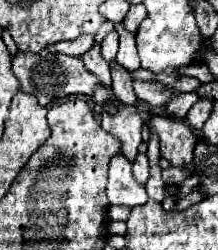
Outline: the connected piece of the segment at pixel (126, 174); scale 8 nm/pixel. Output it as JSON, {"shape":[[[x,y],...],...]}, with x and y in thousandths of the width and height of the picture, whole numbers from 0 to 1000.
{"shape":[[[541,616],[505,648],[495,680],[495,800],[505,816],[560,816],[560,824],[651,824],[679,800],[679,776],[661,744],[642,744],[606,704],[606,656],[569,632],[569,616]]]}

